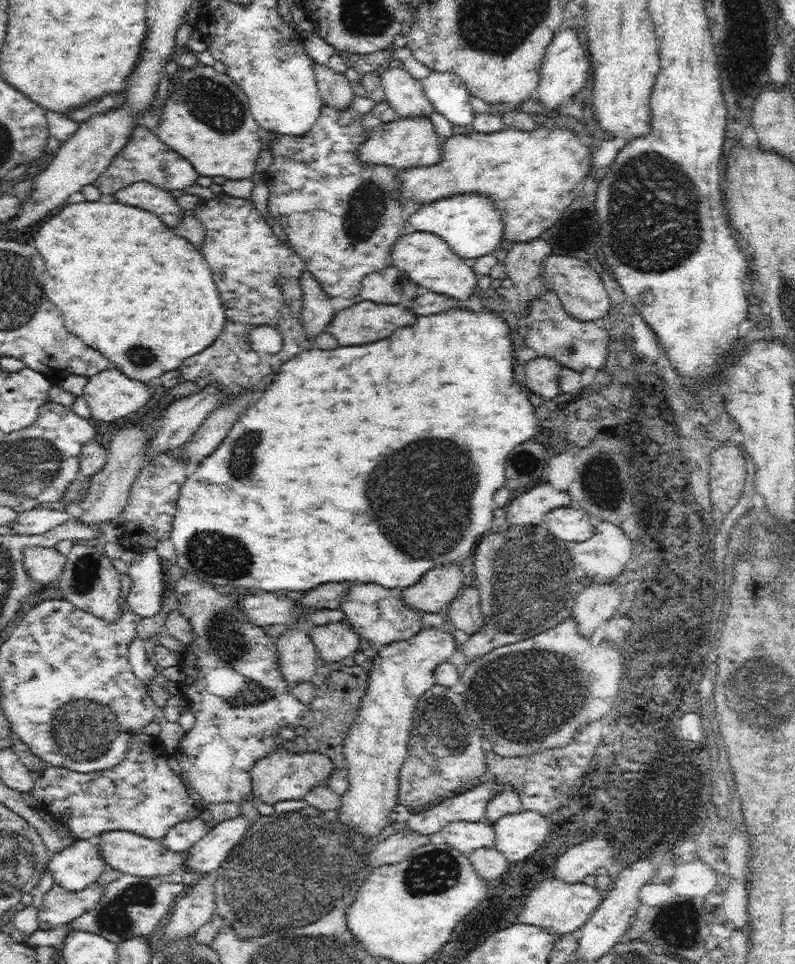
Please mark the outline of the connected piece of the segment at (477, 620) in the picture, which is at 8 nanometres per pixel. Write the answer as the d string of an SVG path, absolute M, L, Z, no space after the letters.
M474 584L460 588L456 598L450 602L446 611L449 627L474 634L482 628L484 619L480 611L480 595Z

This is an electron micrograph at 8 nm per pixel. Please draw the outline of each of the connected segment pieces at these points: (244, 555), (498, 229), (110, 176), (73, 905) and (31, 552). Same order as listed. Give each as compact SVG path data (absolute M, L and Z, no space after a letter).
M452 308L448 310L448 318L422 318L414 330L404 326L380 342L364 346L338 346L334 350L308 350L288 360L280 368L276 382L262 394L262 398L258 398L254 404L250 403L250 408L246 408L234 421L218 449L193 467L182 484L169 536L175 547L174 558L178 566L187 570L189 577L218 588L241 592L261 588L281 593L284 590L310 590L324 582L375 583L384 588L402 590L416 584L422 574L436 566L462 563L468 554L474 553L482 536L491 532L489 530L494 520L492 511L496 507L494 494L504 487L508 452L514 446L530 440L538 430L535 408L528 394L512 378L514 353L508 334L508 324L496 312L484 309L477 314L469 309Z
M473 193L452 196L417 209L408 218L416 231L424 230L424 232L432 232L442 236L460 258L477 259L485 254L495 254L504 239L504 223L498 214L498 209L494 207L494 203L486 195Z
M137 124L132 130L132 136L128 144L112 158L111 166L94 182L93 186L100 189L100 193L106 199L113 199L120 189L132 184L145 181L164 190L180 190L193 186L198 180L198 172L192 168L192 164L176 154L172 148L164 146L154 129L148 129L144 125Z
M92 882L84 890L68 892L54 883L43 896L37 917L40 930L54 930L93 909L105 893L105 885Z
M26 546L22 555L24 555L22 565L26 573L40 588L59 579L66 562L66 555L61 554L54 547Z

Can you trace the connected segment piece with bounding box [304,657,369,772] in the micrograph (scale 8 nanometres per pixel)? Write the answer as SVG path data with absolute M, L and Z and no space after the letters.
M321 657L316 660L316 670L311 679L315 696L311 708L314 721L308 724L304 738L307 741L307 750L324 754L334 763L334 768L345 772L347 762L345 759L344 740L348 737L350 728L358 715L360 704L368 689L368 668L356 664L347 666L341 662L324 661Z

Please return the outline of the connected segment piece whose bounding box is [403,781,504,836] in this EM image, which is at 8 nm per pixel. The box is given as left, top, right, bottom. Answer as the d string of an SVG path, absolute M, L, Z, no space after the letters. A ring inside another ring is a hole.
M497 782L480 784L476 788L448 798L422 813L411 813L403 827L430 836L440 833L448 823L456 821L476 822L485 816L490 800L504 785Z

